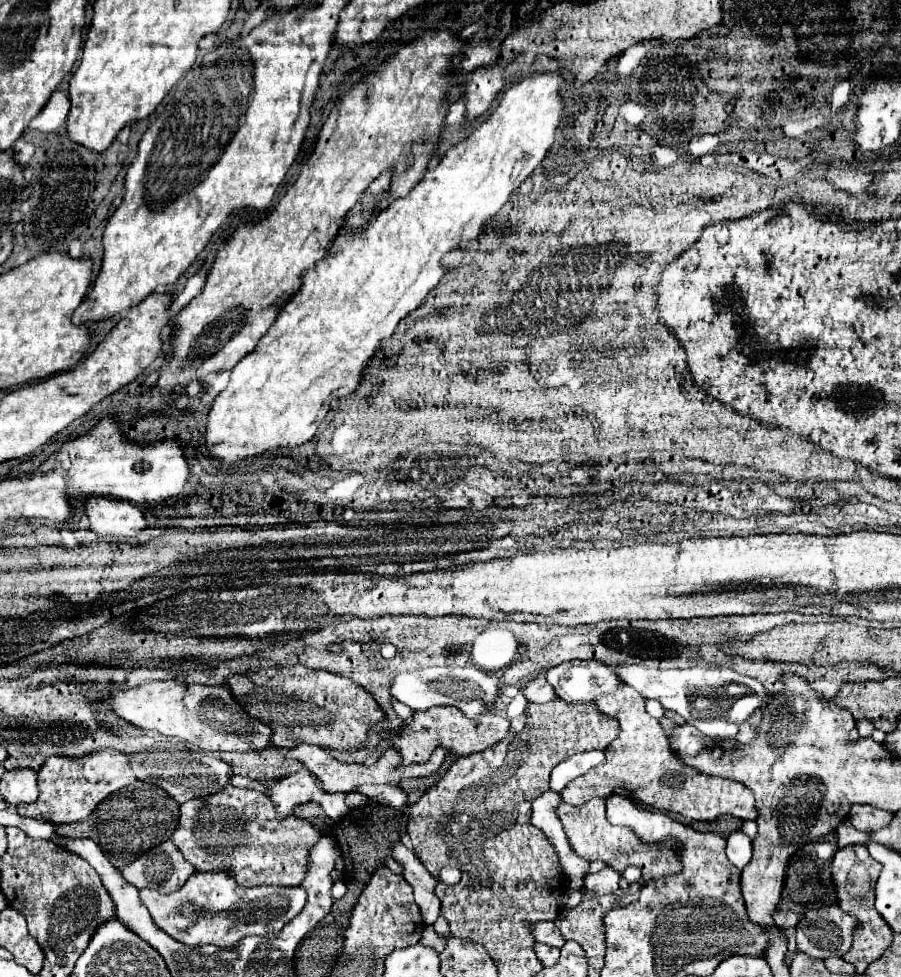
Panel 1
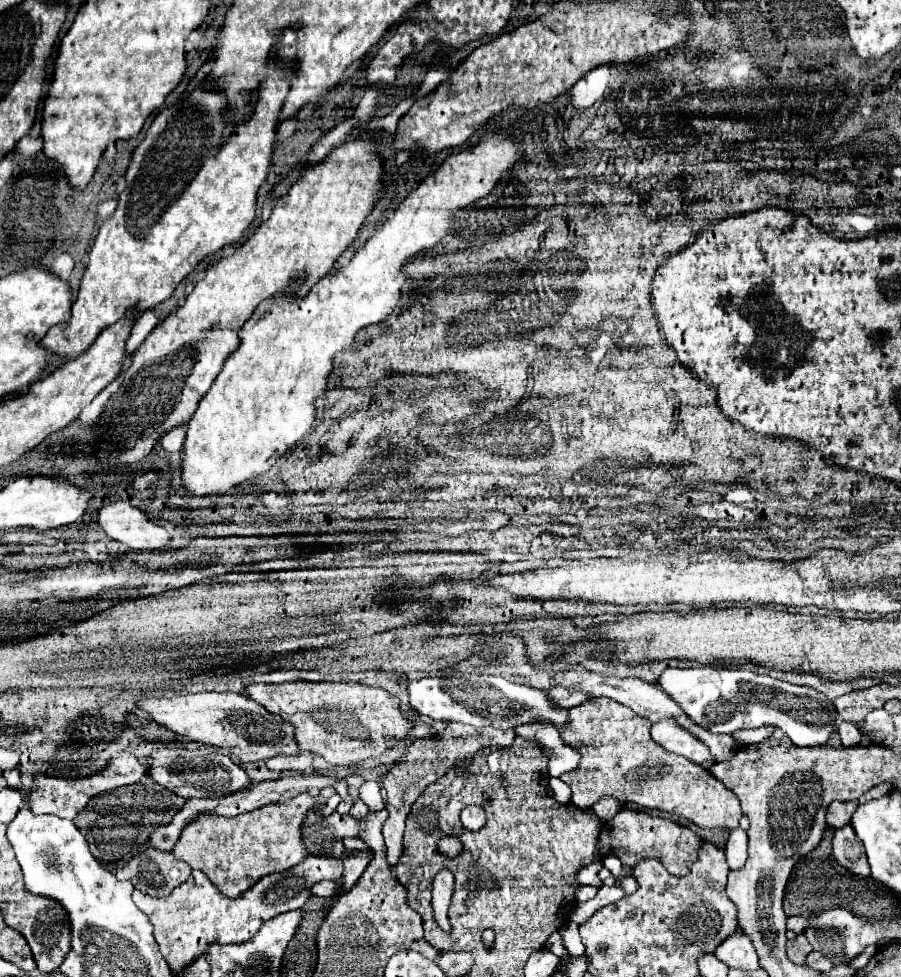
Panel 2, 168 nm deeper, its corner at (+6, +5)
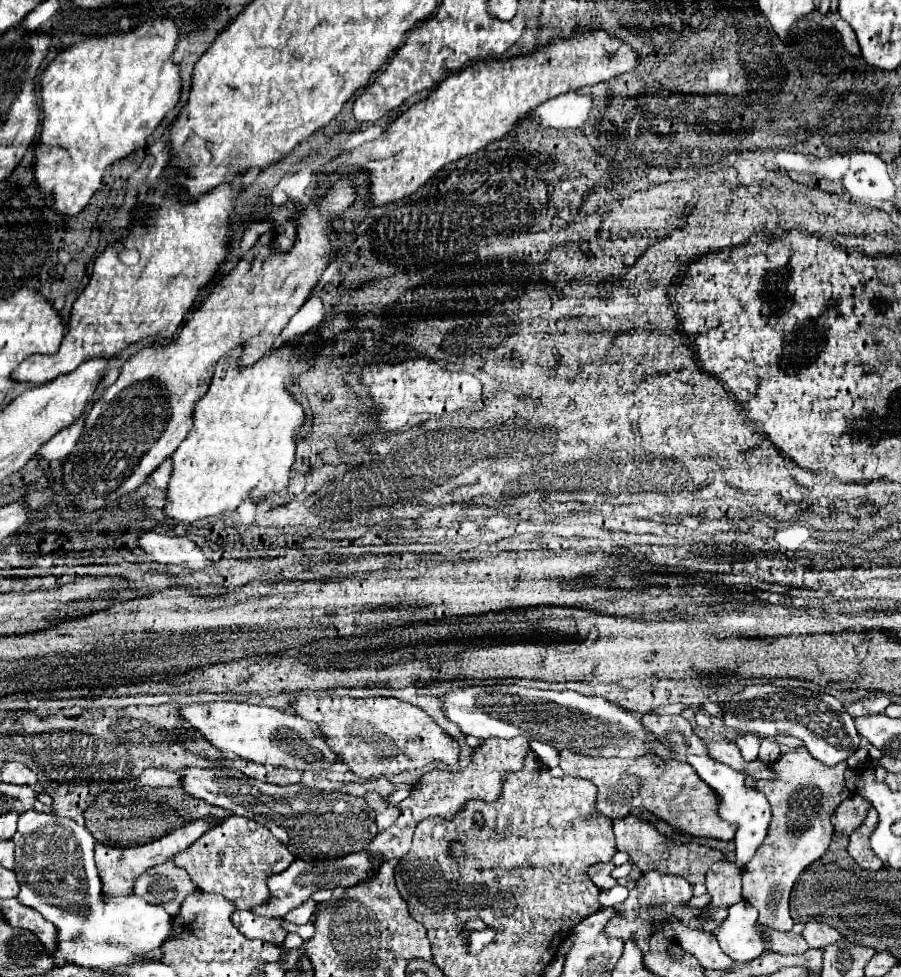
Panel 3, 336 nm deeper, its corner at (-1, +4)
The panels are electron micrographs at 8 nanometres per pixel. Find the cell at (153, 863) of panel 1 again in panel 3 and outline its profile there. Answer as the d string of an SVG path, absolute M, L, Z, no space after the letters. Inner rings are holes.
M172 860L146 870L134 884L134 892L148 904L162 906L170 916L176 916L184 898L196 888L184 868L178 868Z

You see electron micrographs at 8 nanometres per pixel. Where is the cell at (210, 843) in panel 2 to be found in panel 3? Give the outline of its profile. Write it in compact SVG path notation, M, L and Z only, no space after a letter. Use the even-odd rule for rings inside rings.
M236 814L204 832L194 844L190 844L190 848L174 858L176 866L182 866L200 890L222 894L240 910L250 910L252 906L266 902L266 880L272 874L284 872L294 860L296 856L278 838L274 838L264 824Z

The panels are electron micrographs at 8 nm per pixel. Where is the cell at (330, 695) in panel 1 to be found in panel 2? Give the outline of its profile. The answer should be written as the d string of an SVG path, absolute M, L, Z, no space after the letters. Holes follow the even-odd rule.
M253 683L245 691L253 701L261 703L269 713L287 717L297 729L301 751L321 755L331 765L357 765L363 759L379 757L397 741L407 739L413 723L401 713L399 699L385 689L357 683Z

